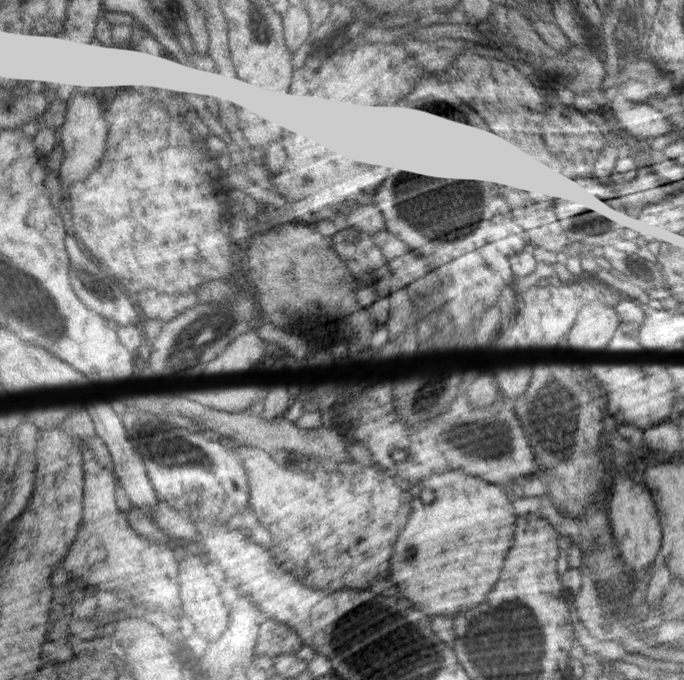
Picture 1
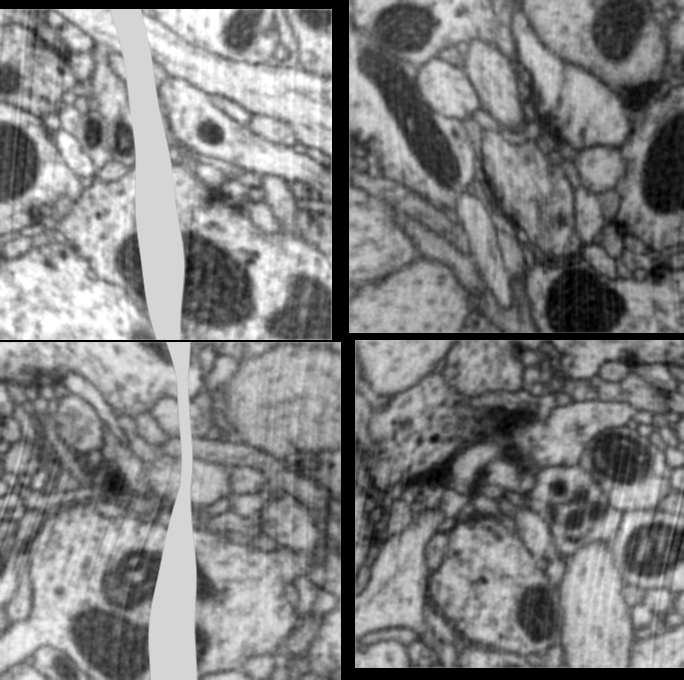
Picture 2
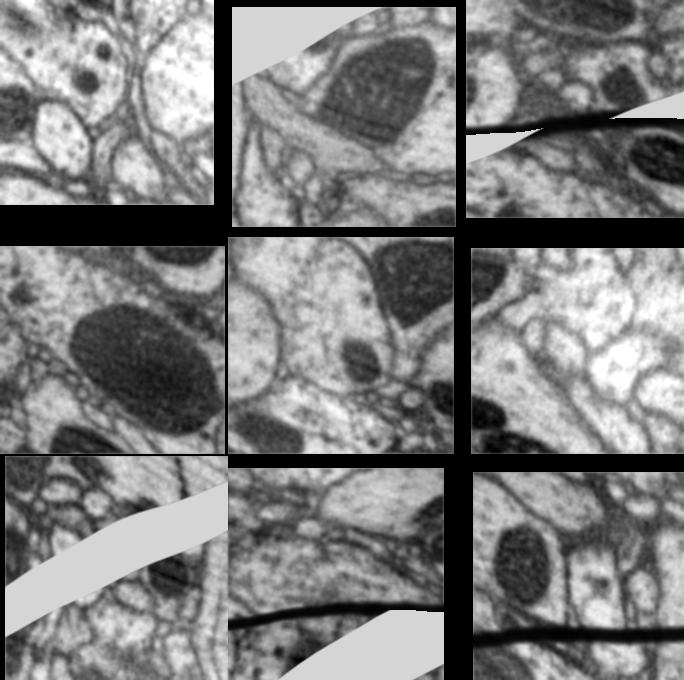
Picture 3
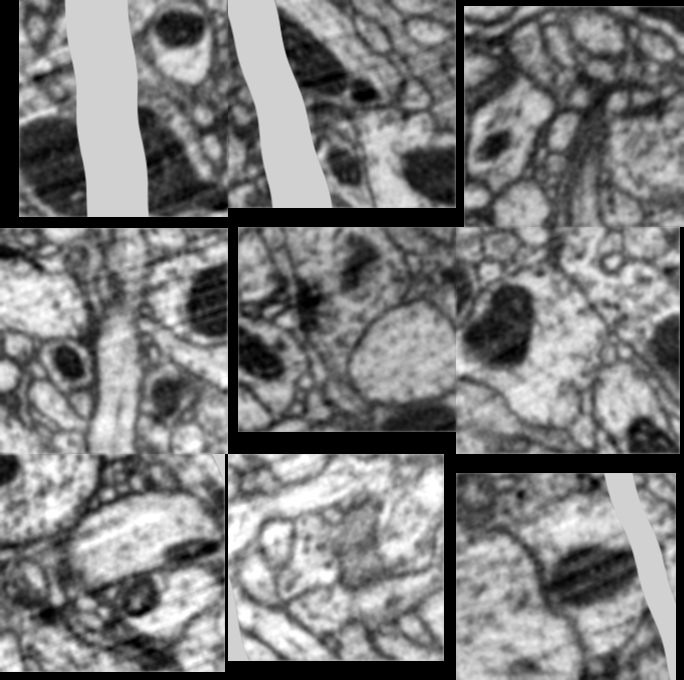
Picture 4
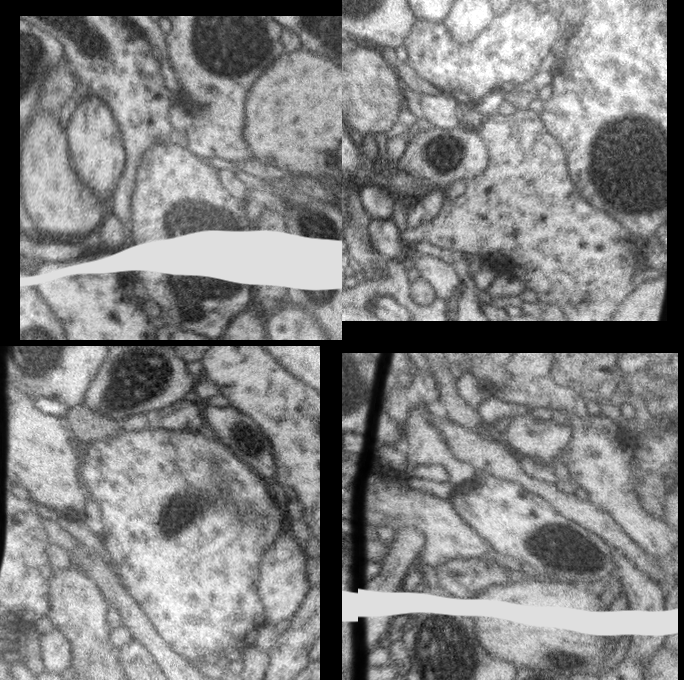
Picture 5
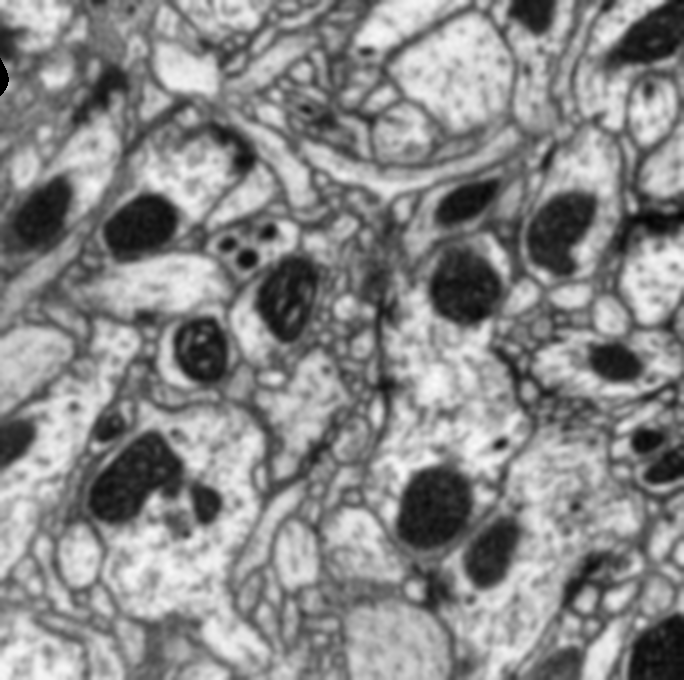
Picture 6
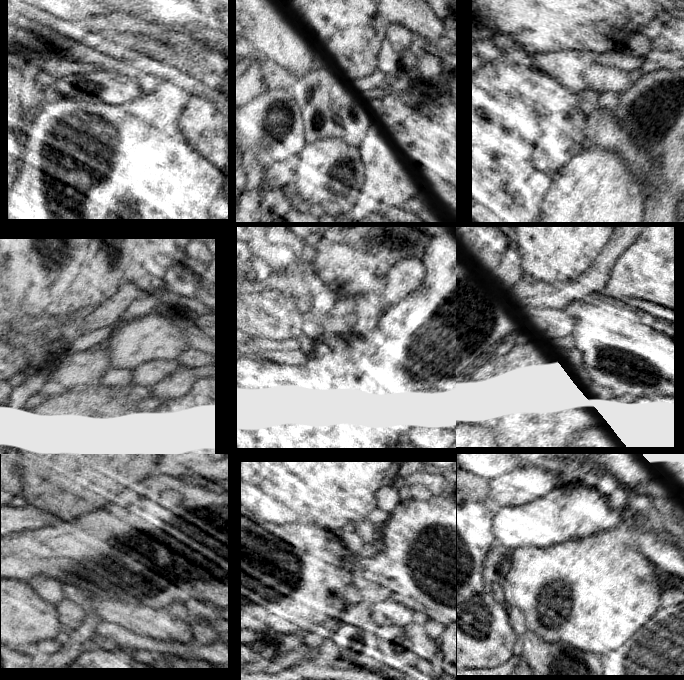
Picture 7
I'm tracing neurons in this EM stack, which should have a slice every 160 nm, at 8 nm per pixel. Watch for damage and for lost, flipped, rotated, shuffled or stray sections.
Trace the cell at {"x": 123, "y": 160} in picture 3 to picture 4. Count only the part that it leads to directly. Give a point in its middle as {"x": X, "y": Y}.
{"x": 606, "y": 36}

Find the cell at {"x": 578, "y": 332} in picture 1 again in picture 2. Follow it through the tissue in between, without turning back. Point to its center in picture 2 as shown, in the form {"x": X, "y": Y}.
{"x": 598, "y": 169}

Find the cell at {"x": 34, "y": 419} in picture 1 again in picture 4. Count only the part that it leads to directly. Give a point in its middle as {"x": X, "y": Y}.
{"x": 377, "y": 39}

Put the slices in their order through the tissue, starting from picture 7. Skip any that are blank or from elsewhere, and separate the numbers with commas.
7, 2, 6, 5, 1, 4, 3

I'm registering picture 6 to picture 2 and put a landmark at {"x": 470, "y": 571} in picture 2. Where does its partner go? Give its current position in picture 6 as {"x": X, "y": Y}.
{"x": 180, "y": 149}

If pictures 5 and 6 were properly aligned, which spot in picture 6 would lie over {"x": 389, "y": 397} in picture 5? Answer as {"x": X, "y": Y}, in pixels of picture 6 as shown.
{"x": 285, "y": 51}

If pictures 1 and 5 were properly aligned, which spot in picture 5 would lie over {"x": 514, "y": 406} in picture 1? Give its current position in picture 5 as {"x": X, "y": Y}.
{"x": 236, "y": 291}

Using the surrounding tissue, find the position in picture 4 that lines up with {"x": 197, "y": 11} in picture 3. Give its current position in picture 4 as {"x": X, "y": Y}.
{"x": 404, "y": 314}

